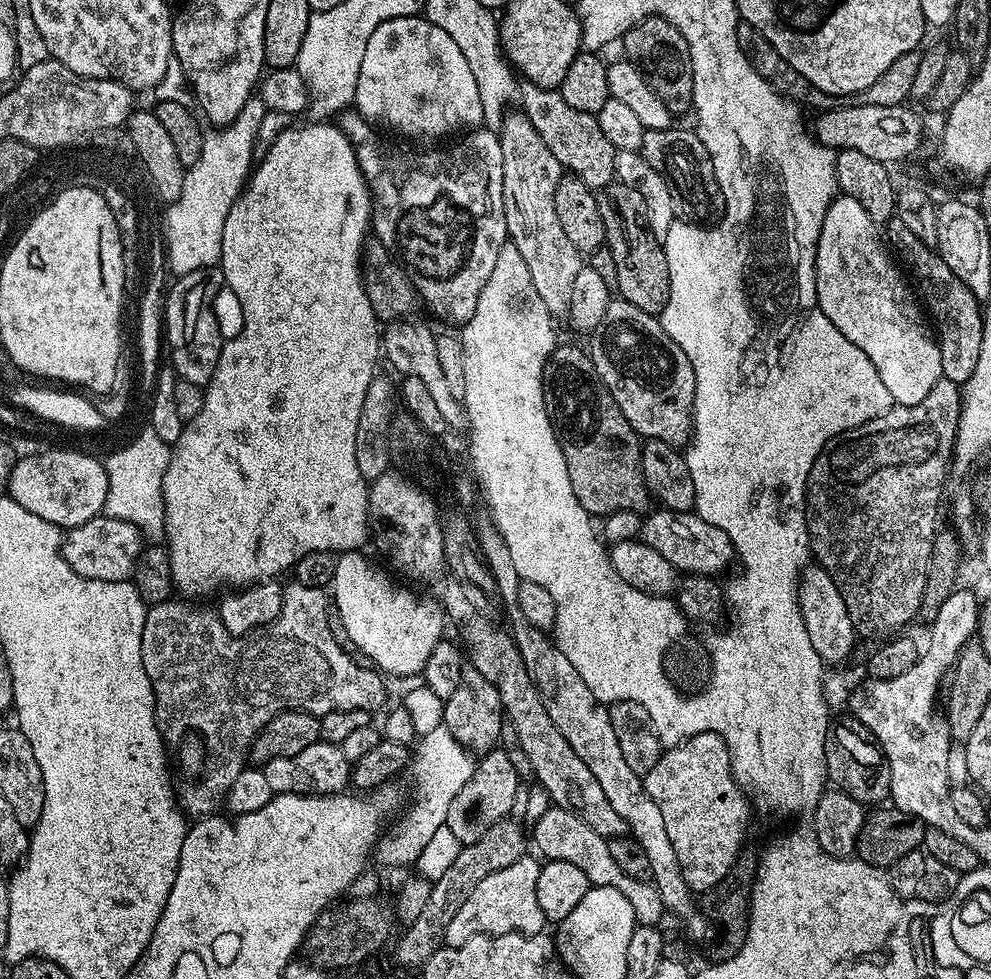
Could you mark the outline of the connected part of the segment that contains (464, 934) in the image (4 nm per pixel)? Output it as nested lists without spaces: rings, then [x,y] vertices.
[[[525,854],[519,860],[510,862],[510,866],[502,866],[502,870],[494,870],[494,874],[486,874],[474,890],[462,902],[458,914],[446,926],[444,944],[447,947],[462,946],[475,936],[497,936],[507,932],[521,932],[527,936],[539,936],[545,931],[546,921],[542,914],[542,906],[538,906],[538,874],[541,861],[535,855]]]

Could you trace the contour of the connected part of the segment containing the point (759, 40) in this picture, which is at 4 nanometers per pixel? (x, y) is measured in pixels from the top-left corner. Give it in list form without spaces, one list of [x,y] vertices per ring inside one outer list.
[[[741,22],[736,26],[736,33],[738,34],[738,46],[747,54],[748,61],[752,63],[754,70],[758,70],[758,74],[762,74],[762,78],[766,78],[770,86],[774,86],[777,92],[781,92],[782,95],[796,101],[797,104],[801,106],[809,104],[810,107],[816,108],[815,110],[845,108],[859,104],[870,106],[904,104],[910,97],[910,86],[914,82],[914,73],[918,70],[918,62],[921,58],[919,51],[902,54],[902,58],[898,58],[898,62],[894,62],[894,66],[890,66],[890,70],[886,70],[886,74],[882,74],[882,78],[878,78],[874,86],[866,86],[866,90],[858,94],[831,96],[818,90],[810,82],[806,82],[806,78],[802,78],[802,74],[798,74],[798,70],[794,70],[794,66],[790,66],[790,62],[786,62],[786,58],[782,58],[782,54],[778,54],[778,50],[774,50],[774,46],[770,46],[770,42],[766,42],[766,38],[762,38],[762,34],[758,34],[754,26]]]

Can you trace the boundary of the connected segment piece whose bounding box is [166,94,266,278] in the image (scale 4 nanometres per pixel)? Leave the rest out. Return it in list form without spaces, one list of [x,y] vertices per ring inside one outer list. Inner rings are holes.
[[[253,94],[246,106],[238,110],[234,122],[204,132],[201,157],[185,171],[183,199],[172,208],[169,216],[171,239],[166,244],[166,264],[173,277],[219,265],[222,226],[226,226],[226,214],[230,214],[230,206],[239,198],[254,167],[252,140],[254,144],[265,111],[262,98]]]

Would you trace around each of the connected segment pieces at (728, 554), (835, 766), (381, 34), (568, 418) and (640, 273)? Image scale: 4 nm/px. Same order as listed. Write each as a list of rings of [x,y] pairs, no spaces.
[[[663,506],[657,507],[655,510],[649,511],[643,517],[639,539],[643,540],[646,546],[658,550],[658,554],[662,554],[662,558],[666,558],[666,562],[672,563],[681,573],[696,573],[699,576],[715,577],[716,572],[722,571],[728,563],[733,563],[732,540],[725,532],[718,530],[718,526],[710,526],[710,522],[706,522],[701,516],[697,516],[695,511],[675,512]]]
[[[853,716],[836,717],[829,723],[824,747],[829,781],[839,790],[865,806],[874,806],[891,797],[892,772],[883,752],[868,728]]]
[[[423,15],[399,16],[382,22],[366,42],[362,70],[358,70],[355,111],[373,125],[385,124],[400,136],[432,140],[459,128],[472,130],[484,124],[478,82],[458,50],[454,38]]]
[[[561,343],[548,355],[540,381],[544,409],[566,458],[566,474],[570,474],[574,498],[578,498],[589,517],[603,518],[618,510],[647,513],[650,497],[640,469],[641,437],[626,422],[626,414],[618,410],[618,402],[598,378],[587,351]]]
[[[619,182],[599,189],[596,201],[606,226],[606,246],[610,254],[614,254],[614,266],[618,269],[614,288],[620,291],[617,292],[619,299],[630,302],[630,306],[638,306],[638,310],[646,310],[646,314],[659,317],[670,294],[670,270],[666,266],[663,243],[654,238],[654,230],[650,230],[646,202],[642,202],[638,190]]]

